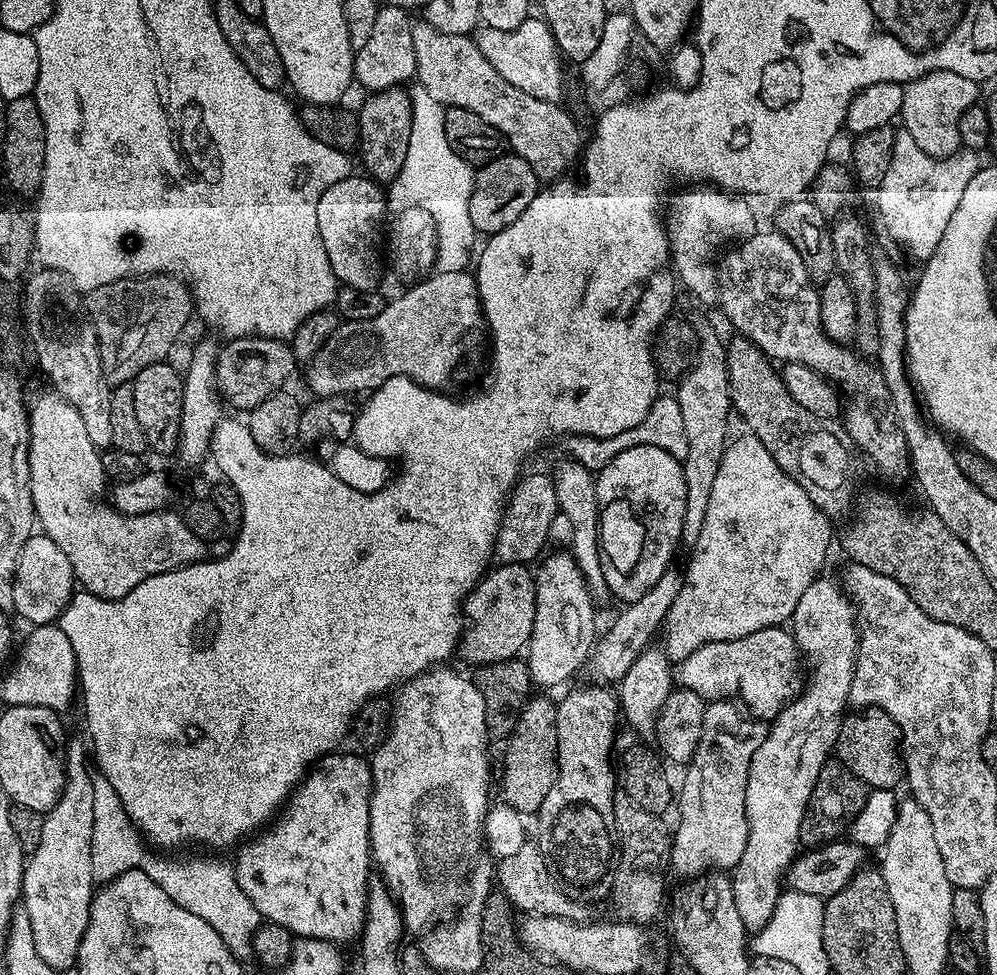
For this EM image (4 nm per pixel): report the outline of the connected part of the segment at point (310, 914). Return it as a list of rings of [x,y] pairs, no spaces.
[[[344,751],[330,752],[317,760],[289,796],[275,823],[255,838],[241,843],[240,853],[234,859],[238,886],[261,918],[290,930],[293,937],[331,941],[336,946],[343,946],[347,940],[355,941],[364,931],[370,887],[368,871],[374,868],[370,842],[372,765],[363,755]]]

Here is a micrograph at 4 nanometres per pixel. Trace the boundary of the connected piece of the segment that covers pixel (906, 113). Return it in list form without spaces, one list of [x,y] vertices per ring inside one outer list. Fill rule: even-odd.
[[[927,72],[916,80],[904,85],[904,97],[898,117],[903,131],[918,142],[918,146],[927,156],[943,158],[955,156],[961,151],[962,145],[958,134],[958,118],[970,106],[974,106],[981,99],[980,88],[975,79],[953,72]]]

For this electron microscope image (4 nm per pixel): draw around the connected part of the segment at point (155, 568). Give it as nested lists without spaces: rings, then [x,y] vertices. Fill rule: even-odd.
[[[47,390],[48,392],[40,392],[28,404],[28,425],[30,426],[30,442],[28,443],[28,457],[30,458],[30,494],[32,495],[32,511],[35,519],[38,521],[38,528],[43,535],[49,536],[54,542],[54,546],[58,546],[58,550],[62,550],[62,554],[66,554],[66,558],[70,558],[70,566],[72,567],[72,575],[75,583],[81,589],[90,594],[100,597],[102,600],[121,600],[126,594],[130,594],[130,590],[134,590],[134,586],[138,586],[138,582],[142,582],[146,578],[150,578],[154,574],[162,574],[169,572],[175,568],[181,568],[187,564],[196,564],[199,560],[205,559],[206,548],[205,541],[198,538],[198,534],[190,531],[190,526],[186,526],[183,515],[179,511],[161,510],[151,512],[145,516],[127,516],[122,512],[117,512],[111,503],[100,501],[100,495],[104,492],[104,484],[106,485],[106,477],[104,467],[100,461],[101,449],[94,446],[94,442],[90,442],[90,438],[86,434],[86,426],[82,423],[82,418],[78,414],[78,410],[74,410],[74,406],[70,406],[70,402],[66,402],[66,398],[61,396],[55,390]]]

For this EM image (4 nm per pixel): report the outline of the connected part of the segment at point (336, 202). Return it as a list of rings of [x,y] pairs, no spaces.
[[[349,174],[346,178],[342,178],[342,182],[334,182],[334,186],[330,186],[330,190],[326,190],[322,194],[320,199],[320,237],[322,246],[326,246],[326,258],[330,258],[330,266],[334,270],[337,281],[343,287],[376,290],[381,287],[379,285],[380,271],[386,268],[385,261],[382,259],[382,229],[385,227],[386,192],[377,181],[367,175],[359,175]]]

